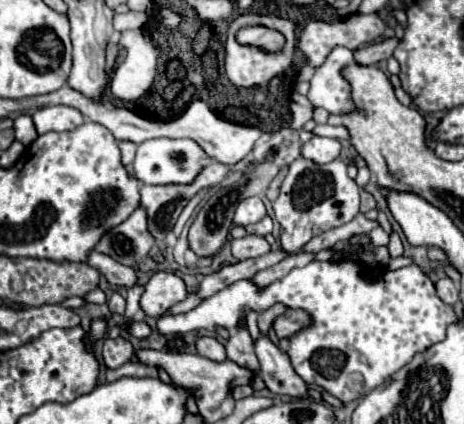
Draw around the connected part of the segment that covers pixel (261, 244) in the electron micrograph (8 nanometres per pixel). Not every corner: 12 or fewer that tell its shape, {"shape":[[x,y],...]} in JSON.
{"shape":[[245,236],[231,242],[237,260],[257,258],[269,252],[263,236]]}

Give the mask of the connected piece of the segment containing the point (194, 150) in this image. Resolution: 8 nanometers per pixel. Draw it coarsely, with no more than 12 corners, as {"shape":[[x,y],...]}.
{"shape":[[193,140],[139,144],[143,184],[189,184],[209,158]]}

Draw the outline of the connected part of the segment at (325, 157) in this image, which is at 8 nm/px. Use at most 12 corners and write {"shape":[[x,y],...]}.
{"shape":[[313,136],[303,144],[303,158],[327,164],[339,158],[335,138]]}

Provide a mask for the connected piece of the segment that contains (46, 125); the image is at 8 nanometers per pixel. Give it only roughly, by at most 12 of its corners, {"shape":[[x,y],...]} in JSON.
{"shape":[[71,106],[33,114],[37,134],[75,130],[85,116]]}

